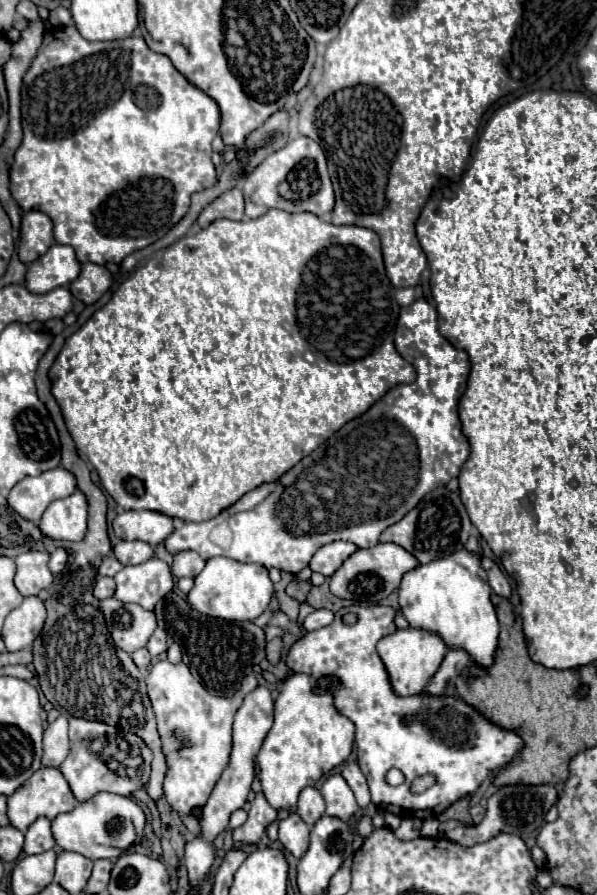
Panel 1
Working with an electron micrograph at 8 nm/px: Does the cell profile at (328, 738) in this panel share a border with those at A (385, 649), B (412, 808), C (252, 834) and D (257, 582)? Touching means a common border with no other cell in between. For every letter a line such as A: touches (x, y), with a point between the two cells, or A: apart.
A: apart
B: touches (346, 718)
C: touches (268, 801)
D: apart

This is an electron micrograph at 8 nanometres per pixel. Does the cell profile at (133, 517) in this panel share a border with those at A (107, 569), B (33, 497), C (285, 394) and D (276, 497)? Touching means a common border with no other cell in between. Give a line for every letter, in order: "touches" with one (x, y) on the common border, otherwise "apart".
A: apart
B: apart
C: touches (149, 510)
D: touches (168, 535)

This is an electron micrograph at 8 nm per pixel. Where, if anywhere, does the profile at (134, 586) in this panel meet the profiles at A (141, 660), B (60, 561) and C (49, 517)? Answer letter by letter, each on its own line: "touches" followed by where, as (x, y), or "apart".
A: apart
B: apart
C: apart

